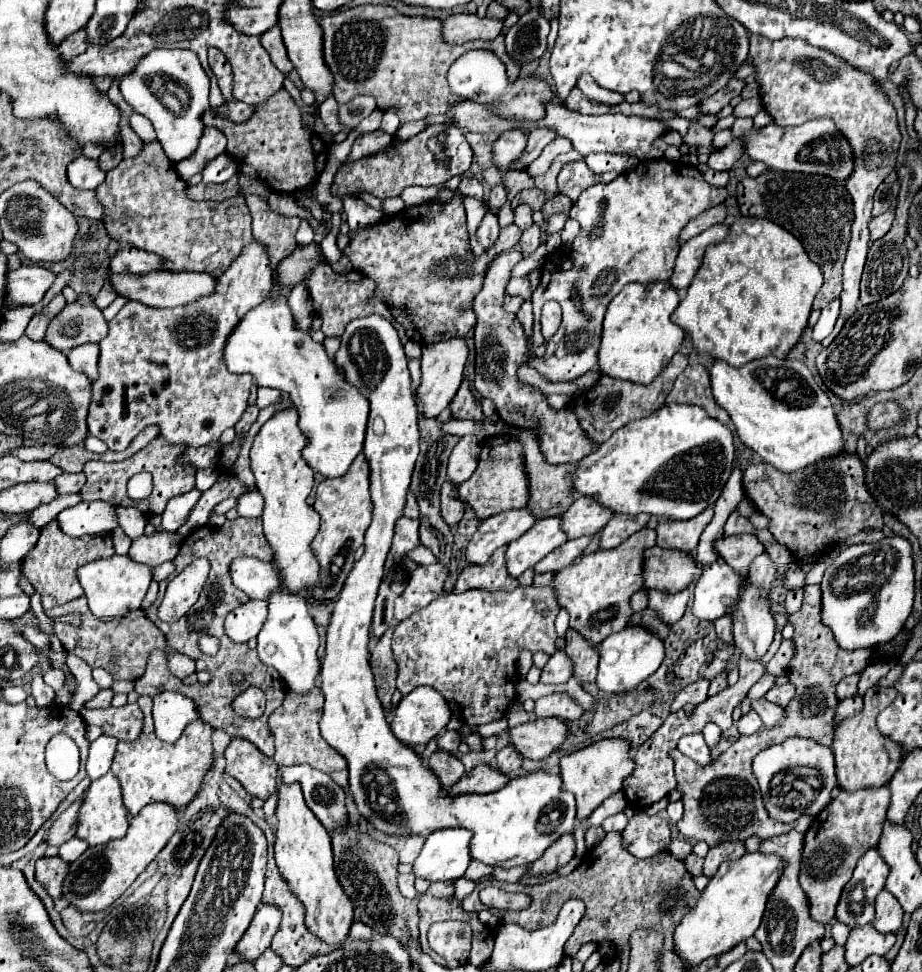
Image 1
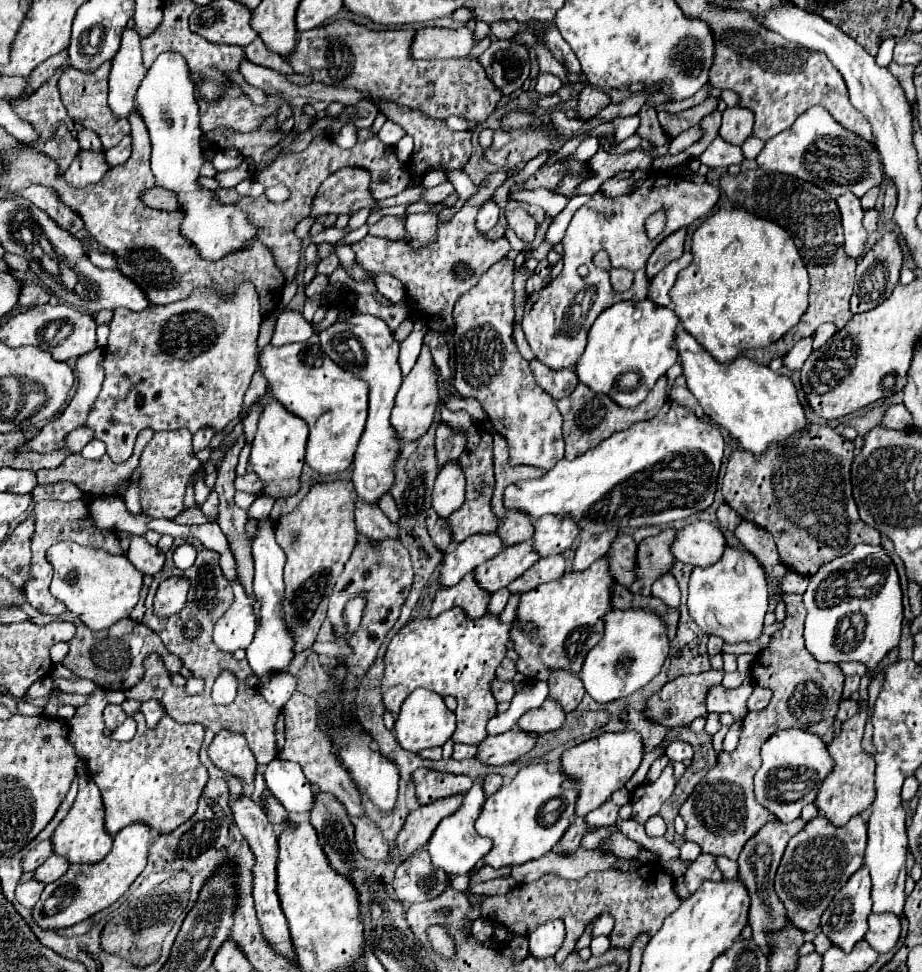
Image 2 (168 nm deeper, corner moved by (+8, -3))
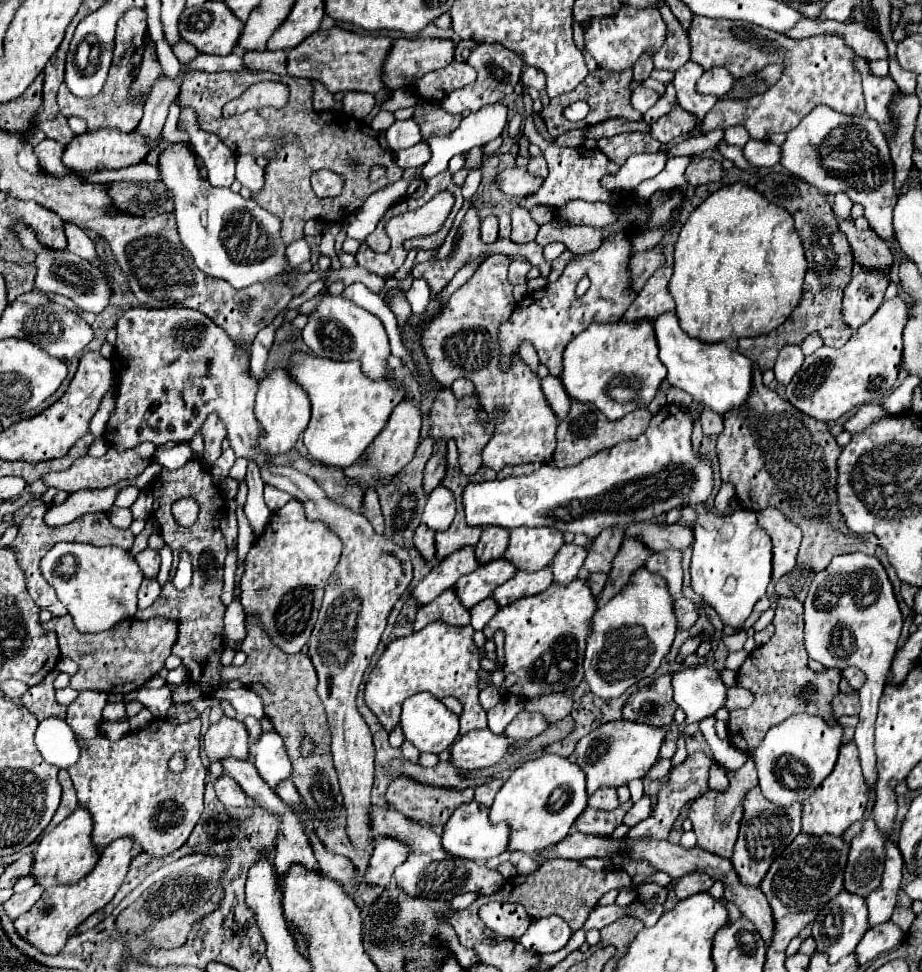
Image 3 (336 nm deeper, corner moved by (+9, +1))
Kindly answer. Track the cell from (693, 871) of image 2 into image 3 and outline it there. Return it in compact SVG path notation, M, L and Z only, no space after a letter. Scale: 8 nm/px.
M691 872L677 880L675 894L679 900L683 900L687 896L693 896L695 892L707 892L713 886L713 882L715 880L711 880L711 876L705 872Z

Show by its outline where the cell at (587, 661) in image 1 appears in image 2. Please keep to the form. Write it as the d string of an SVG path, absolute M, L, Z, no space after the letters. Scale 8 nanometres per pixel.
M566 670L552 672L548 686L550 686L548 698L556 700L564 712L576 710L576 706L580 704L582 696L586 692L582 680L578 676L574 676L574 674L566 672Z

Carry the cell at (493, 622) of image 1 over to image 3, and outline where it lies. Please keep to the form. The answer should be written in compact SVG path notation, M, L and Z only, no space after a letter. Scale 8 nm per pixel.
M437 620L427 624L419 632L393 640L385 648L365 686L365 702L387 732L391 732L391 728L399 724L401 704L415 692L431 692L439 700L445 696L455 696L463 704L463 712L459 716L461 736L477 728L487 728L487 716L479 704L477 686L477 670L481 668L485 650L477 648L477 644L473 642L473 634L475 630L471 626L455 628Z

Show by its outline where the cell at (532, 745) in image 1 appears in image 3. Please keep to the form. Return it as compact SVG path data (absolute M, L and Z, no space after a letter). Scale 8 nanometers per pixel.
M489 728L473 730L453 742L451 760L461 770L479 770L497 764L509 746L511 742L503 734L493 734Z

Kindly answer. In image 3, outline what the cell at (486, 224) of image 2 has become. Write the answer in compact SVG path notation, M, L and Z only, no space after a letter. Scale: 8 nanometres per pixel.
M487 216L481 222L481 238L483 242L493 242L497 238L497 216Z

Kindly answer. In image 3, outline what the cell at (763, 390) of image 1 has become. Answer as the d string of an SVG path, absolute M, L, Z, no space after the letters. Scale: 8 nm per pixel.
M665 312L655 318L655 334L659 342L659 358L669 370L667 380L671 386L685 390L695 402L705 404L721 416L725 416L729 410L739 410L745 406L753 388L753 364L749 358L727 348L723 342L703 344L701 340L691 338L681 330L675 312Z

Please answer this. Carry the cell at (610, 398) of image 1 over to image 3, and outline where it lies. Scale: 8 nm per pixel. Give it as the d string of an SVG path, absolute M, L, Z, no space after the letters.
M571 400L571 410L569 414L559 422L557 426L557 450L553 454L553 464L557 466L573 466L579 464L581 460L585 460L587 456L603 450L603 448L611 448L623 440L631 440L639 434L645 432L649 420L651 420L651 412L647 408L639 408L631 414L627 414L625 418L611 422L605 418L603 412L599 412L591 402L579 402L579 400Z

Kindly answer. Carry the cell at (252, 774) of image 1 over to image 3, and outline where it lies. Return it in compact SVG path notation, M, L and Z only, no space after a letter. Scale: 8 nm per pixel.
M223 716L217 724L211 724L203 736L203 750L209 762L223 758L247 760L249 756L249 734L237 718Z

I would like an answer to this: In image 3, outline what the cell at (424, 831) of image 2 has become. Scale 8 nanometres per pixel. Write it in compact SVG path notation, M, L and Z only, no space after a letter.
M383 836L373 850L373 858L365 874L367 882L381 886L381 888L387 886L391 882L393 870L407 860L409 852L411 848L405 842L395 840L393 836Z

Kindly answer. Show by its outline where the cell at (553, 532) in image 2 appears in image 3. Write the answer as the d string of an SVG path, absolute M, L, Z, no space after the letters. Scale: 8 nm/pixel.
M523 526L511 530L511 540L505 558L513 562L519 570L541 570L543 566L551 564L563 544L563 532L555 528Z

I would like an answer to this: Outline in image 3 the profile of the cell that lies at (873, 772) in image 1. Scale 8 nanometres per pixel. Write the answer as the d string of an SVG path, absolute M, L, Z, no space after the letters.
M851 740L841 746L839 758L837 758L837 764L835 764L831 776L827 776L827 780L823 780L823 784L803 802L803 832L805 834L841 836L853 822L861 820L867 800L869 800L867 782L861 772L855 740Z

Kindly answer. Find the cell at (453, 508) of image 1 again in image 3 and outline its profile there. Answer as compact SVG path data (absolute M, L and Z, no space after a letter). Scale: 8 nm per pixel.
M419 524L413 536L413 542L417 546L417 550L423 554L425 560L429 560L429 564L433 564L435 560L435 532L431 528L427 528L425 524Z

